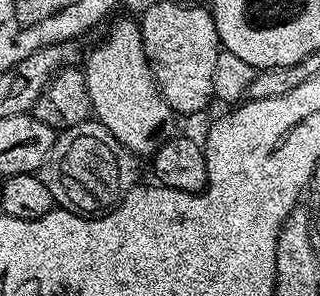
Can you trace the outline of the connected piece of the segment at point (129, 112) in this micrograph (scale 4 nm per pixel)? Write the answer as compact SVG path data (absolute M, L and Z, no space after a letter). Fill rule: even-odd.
M135 19L116 21L114 28L107 34L106 40L89 56L87 53L82 64L82 71L88 83L92 116L99 120L102 126L106 126L106 130L110 130L110 134L114 134L114 138L118 138L122 146L135 152L137 157L151 158L167 140L172 139L177 131L178 116L158 90L156 80L152 76L152 68L146 58L140 26Z

